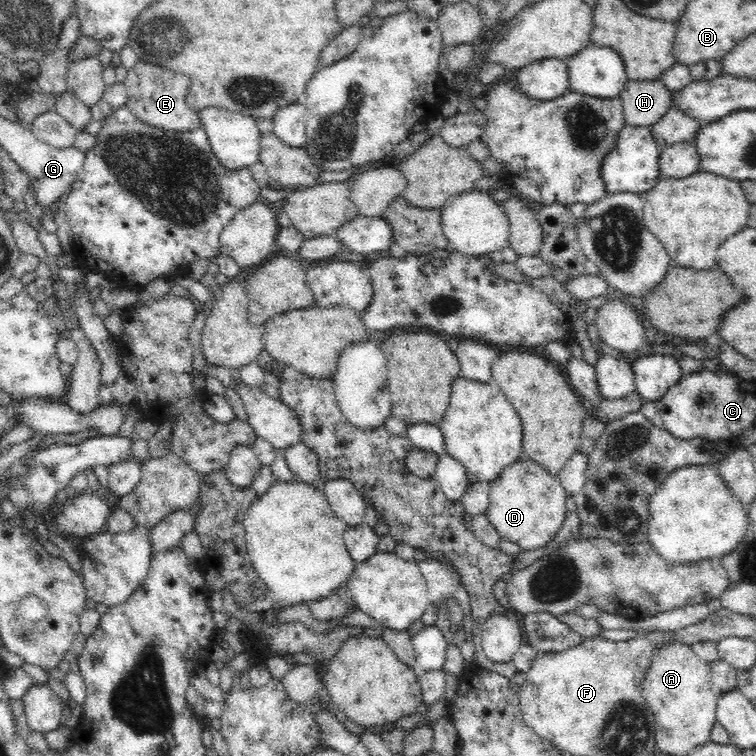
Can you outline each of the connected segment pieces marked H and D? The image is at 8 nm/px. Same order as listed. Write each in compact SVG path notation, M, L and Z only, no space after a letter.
M628 79L619 94L626 125L651 127L673 106L671 91L662 81L633 81Z
M519 460L488 484L489 505L484 514L501 539L518 544L522 550L546 546L562 527L566 513L567 492L557 476L532 460Z

